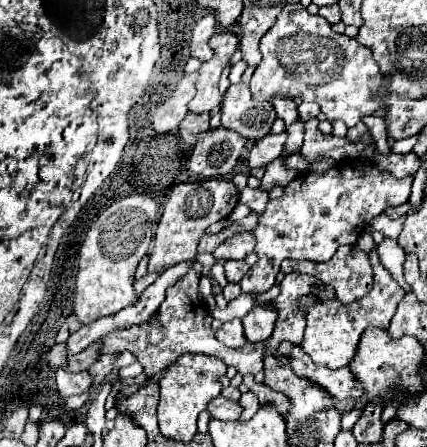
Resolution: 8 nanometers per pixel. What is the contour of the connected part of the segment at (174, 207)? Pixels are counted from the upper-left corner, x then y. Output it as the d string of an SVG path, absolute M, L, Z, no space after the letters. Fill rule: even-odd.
M224 177L174 185L170 191L168 203L164 207L162 219L158 223L154 247L150 253L148 273L158 271L162 267L172 267L182 261L192 261L192 257L196 257L196 247L206 227L220 219L226 219L236 205L238 205L238 189L230 179L224 179Z

